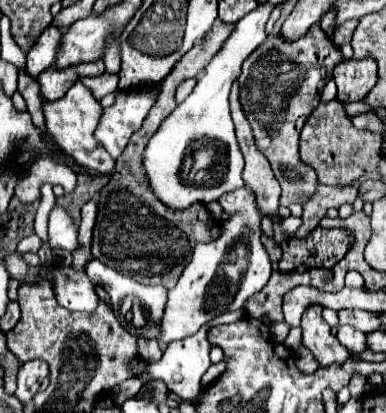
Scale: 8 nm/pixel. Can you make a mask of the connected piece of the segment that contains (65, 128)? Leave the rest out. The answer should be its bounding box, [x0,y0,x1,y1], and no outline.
[43,81,115,175]

